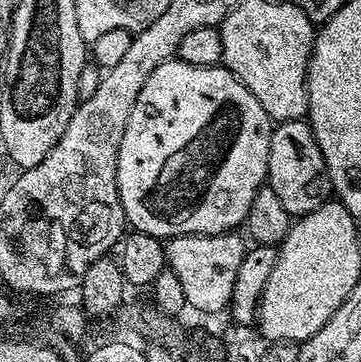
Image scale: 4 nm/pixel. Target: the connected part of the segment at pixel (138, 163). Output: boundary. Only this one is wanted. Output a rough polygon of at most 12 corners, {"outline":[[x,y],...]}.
{"outline":[[223,67],[146,79],[118,147],[125,222],[239,230],[274,122]]}

